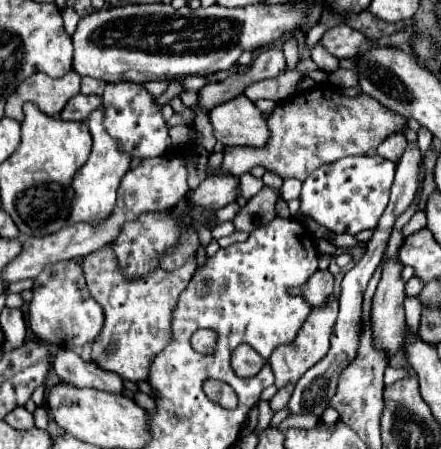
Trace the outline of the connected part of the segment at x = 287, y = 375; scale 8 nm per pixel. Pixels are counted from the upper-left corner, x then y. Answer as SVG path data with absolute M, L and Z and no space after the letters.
M328 298L324 306L318 306L318 308L312 308L312 312L308 314L308 318L304 320L300 332L296 334L296 340L292 344L286 344L286 346L280 346L276 348L276 352L272 352L270 356L270 366L274 370L274 376L276 376L276 386L282 388L286 386L288 382L298 382L300 376L312 368L316 362L320 362L328 348L330 348L330 336L332 336L332 328L336 324L336 298Z

